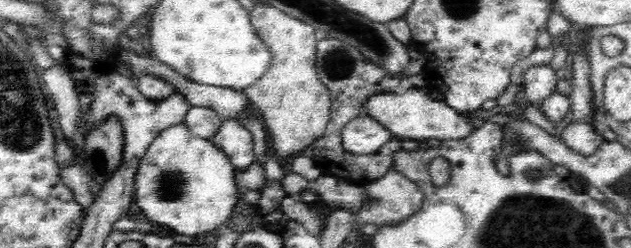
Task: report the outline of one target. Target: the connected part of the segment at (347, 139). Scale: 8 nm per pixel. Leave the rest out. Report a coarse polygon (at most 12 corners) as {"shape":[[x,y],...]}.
{"shape":[[360,115],[342,129],[348,153],[366,155],[395,141]]}

